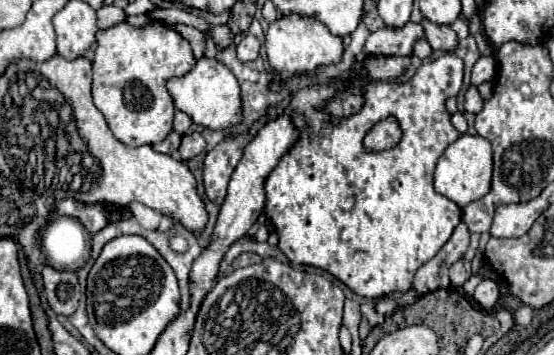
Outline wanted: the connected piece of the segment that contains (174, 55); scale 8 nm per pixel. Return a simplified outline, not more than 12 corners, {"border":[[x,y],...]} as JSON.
{"border":[[163,22],[99,30],[93,102],[127,146],[173,124],[195,64]]}

